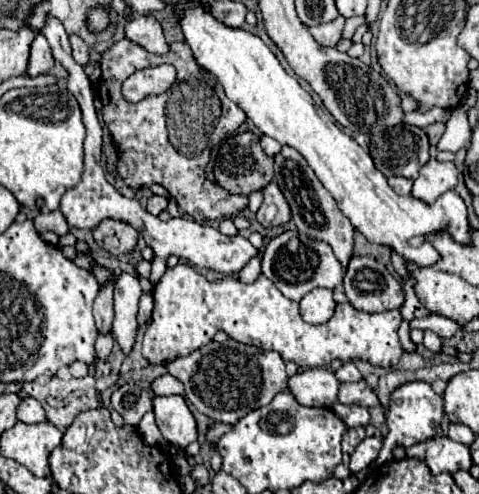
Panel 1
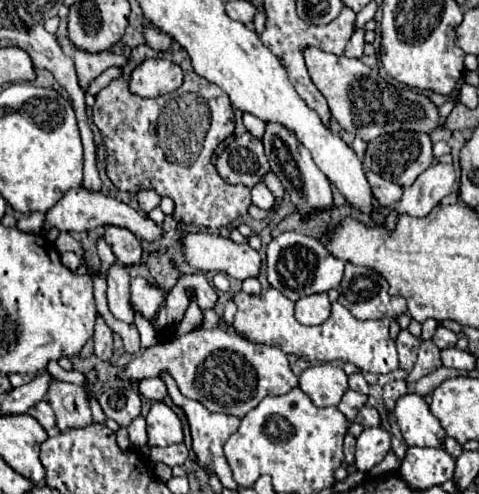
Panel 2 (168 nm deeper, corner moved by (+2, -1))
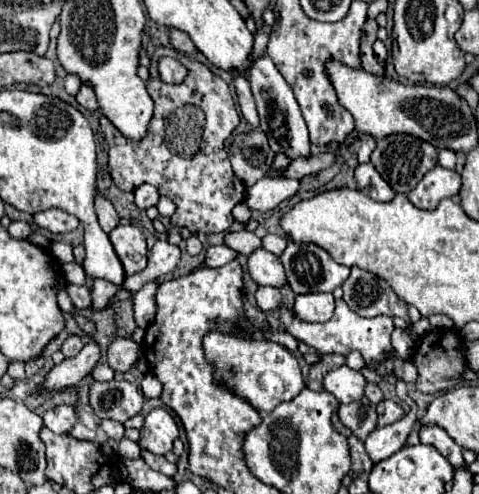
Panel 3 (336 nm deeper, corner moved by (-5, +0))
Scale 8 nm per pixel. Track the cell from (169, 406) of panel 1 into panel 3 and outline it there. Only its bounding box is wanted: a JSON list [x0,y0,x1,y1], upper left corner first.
[139,408,179,454]

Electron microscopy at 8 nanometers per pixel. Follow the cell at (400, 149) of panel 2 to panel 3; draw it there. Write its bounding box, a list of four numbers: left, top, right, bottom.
[371,134,437,194]

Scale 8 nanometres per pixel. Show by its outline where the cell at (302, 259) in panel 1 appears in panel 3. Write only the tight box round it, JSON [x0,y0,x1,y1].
[281,240,349,294]

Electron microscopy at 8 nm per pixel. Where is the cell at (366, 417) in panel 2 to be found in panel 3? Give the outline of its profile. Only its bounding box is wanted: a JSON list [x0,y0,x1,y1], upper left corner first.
[377,400,405,426]

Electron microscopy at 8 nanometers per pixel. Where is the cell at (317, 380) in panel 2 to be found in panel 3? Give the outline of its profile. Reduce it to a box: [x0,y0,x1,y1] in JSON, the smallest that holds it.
[323,366,367,404]

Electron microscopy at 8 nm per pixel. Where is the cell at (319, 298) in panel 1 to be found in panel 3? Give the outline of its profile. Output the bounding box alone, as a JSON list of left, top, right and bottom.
[293,294,333,322]

